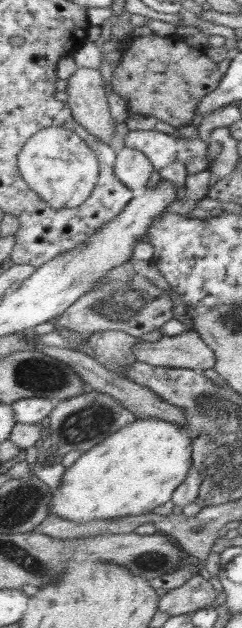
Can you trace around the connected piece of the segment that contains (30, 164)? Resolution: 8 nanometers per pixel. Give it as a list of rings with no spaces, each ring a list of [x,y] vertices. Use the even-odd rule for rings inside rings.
[[[65,129],[33,135],[19,153],[18,168],[29,188],[57,210],[84,204],[99,177],[99,162],[92,150],[75,133]]]

